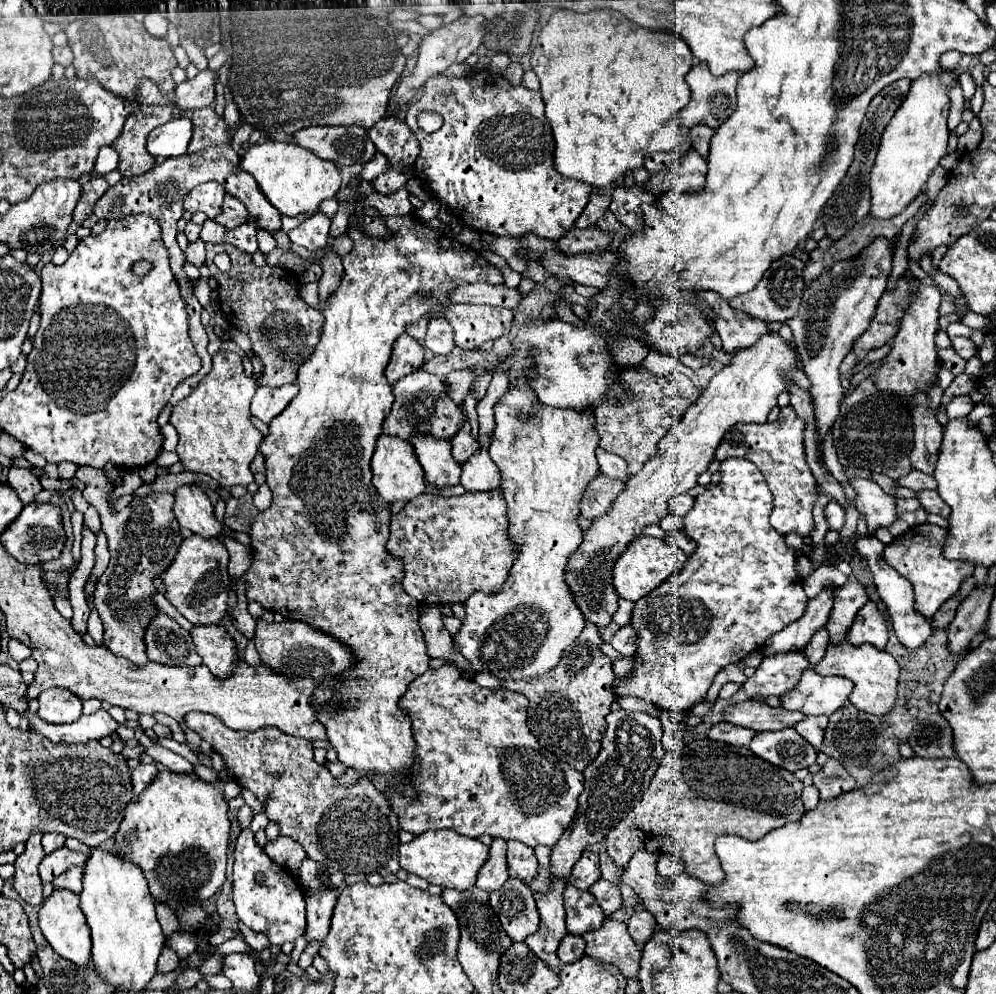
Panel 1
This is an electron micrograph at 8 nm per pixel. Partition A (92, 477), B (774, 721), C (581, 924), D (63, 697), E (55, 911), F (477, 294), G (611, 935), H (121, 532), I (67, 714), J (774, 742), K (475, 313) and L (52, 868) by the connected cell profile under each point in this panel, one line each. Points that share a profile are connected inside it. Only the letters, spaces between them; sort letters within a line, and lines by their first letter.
A H
B
C
D I
E
F
G
J
K
L

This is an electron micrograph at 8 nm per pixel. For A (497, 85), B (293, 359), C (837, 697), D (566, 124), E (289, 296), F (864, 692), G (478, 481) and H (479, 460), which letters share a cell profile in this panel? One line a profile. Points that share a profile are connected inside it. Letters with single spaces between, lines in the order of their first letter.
A
B E
C
D
F
G H

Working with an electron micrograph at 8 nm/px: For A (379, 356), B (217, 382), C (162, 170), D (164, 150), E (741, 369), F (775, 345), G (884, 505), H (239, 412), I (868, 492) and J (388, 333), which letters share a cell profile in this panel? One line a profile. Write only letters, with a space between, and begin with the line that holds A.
A J
B H
C
D
E F
G I

